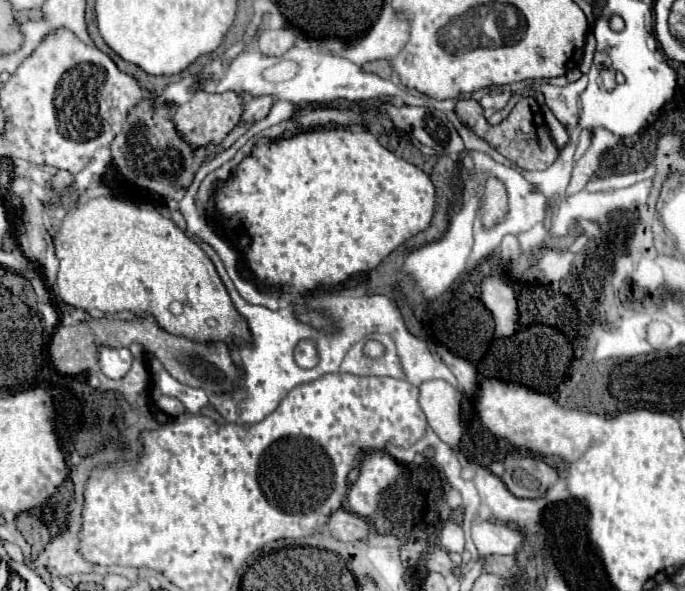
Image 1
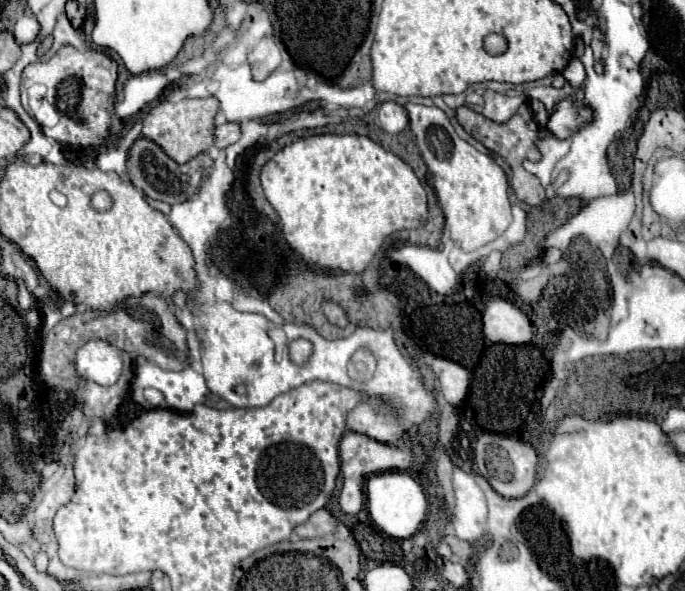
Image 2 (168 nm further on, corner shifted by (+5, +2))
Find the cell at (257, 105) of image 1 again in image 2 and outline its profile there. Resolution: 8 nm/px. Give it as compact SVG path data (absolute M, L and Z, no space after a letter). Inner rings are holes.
M224 123L214 129L214 147L218 151L226 149L228 145L236 143L238 139L240 139L240 125L238 123Z

